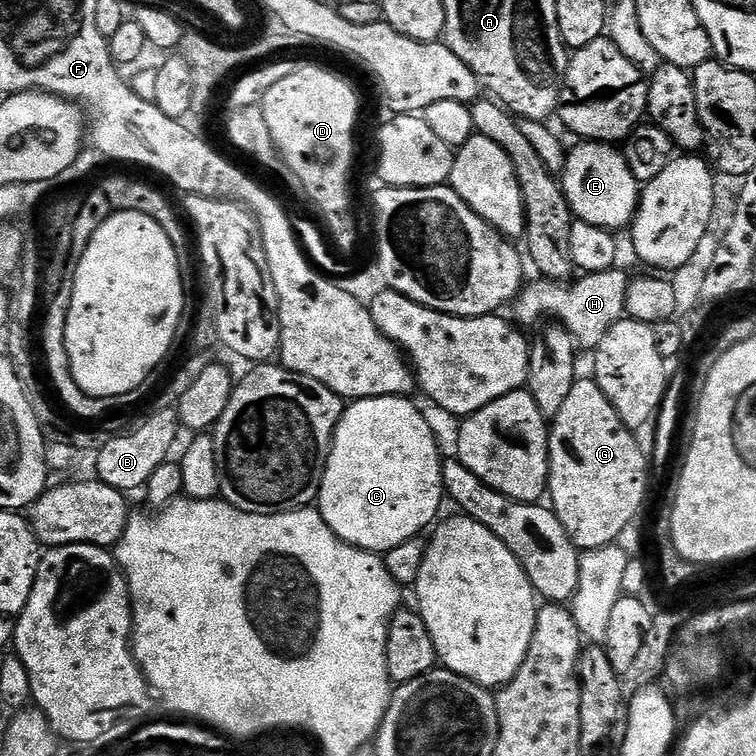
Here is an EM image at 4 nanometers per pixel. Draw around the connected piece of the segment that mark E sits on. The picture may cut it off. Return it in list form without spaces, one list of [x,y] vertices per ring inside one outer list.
[[[580,142],[577,145],[573,152],[571,149],[565,155],[562,173],[564,196],[572,209],[573,217],[599,228],[627,229],[636,214],[636,206],[640,203],[641,185],[613,145],[599,142]]]

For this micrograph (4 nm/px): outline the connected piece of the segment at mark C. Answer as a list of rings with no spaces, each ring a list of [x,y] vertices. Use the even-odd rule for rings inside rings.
[[[379,396],[351,401],[340,416],[332,436],[328,461],[324,463],[318,511],[339,540],[356,548],[365,548],[367,552],[383,554],[394,550],[394,546],[402,546],[402,542],[417,539],[420,531],[441,515],[440,503],[446,500],[442,455],[436,445],[436,436],[427,418],[410,401],[408,396]]]

